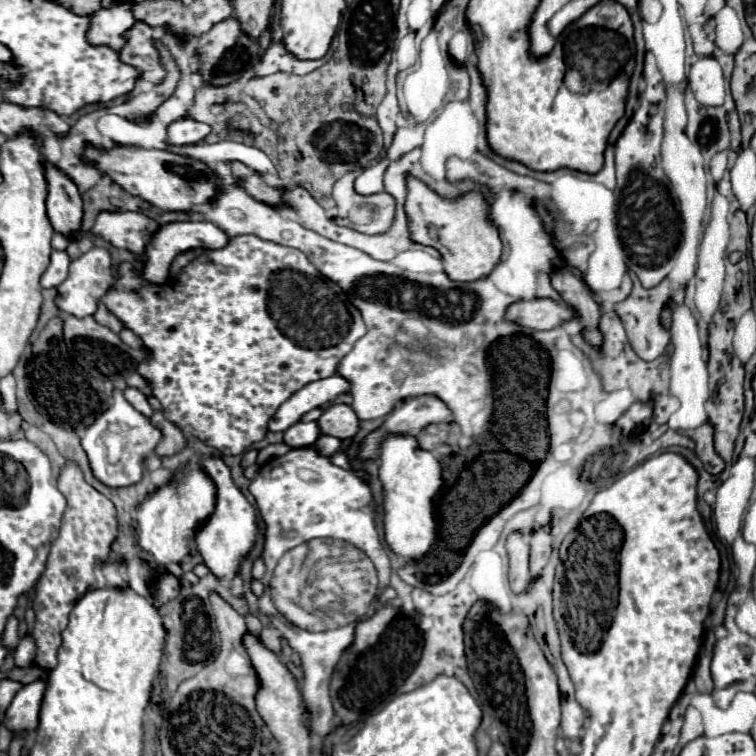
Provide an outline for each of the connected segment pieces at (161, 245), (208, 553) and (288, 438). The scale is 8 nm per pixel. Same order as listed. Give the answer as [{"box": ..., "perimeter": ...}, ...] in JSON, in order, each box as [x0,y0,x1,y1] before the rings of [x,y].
[{"box":[143,221,231,283],"perimeter":[[[185,221],[185,223],[169,223],[169,225],[163,225],[151,245],[147,247],[147,263],[143,267],[143,279],[149,281],[149,283],[167,283],[169,281],[169,265],[171,261],[187,251],[187,249],[221,249],[225,247],[227,243],[231,241],[231,237],[219,229],[215,223],[209,223],[209,221]]]},{"box":[197,457,257,581],"perimeter":[[[209,457],[201,461],[201,467],[209,473],[209,477],[217,485],[217,505],[215,513],[209,517],[207,525],[199,529],[197,533],[197,551],[203,557],[203,563],[209,567],[209,571],[221,579],[221,581],[231,581],[241,567],[241,561],[249,555],[257,541],[257,511],[255,507],[245,499],[241,489],[233,483],[231,469],[217,457]]]},{"box":[285,421,321,447],"perimeter":[[[311,421],[311,423],[295,423],[291,425],[291,429],[285,431],[285,443],[289,447],[309,447],[313,445],[319,437],[321,437],[321,429],[319,429],[319,423],[317,421]]]}]

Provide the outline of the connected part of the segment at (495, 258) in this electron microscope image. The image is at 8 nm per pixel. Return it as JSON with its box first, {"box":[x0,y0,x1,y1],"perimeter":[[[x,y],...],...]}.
{"box":[405,175,499,281],"perimeter":[[[407,175],[405,213],[411,241],[437,249],[443,257],[443,271],[451,277],[451,281],[477,281],[479,277],[489,275],[499,263],[499,231],[489,217],[489,201],[479,191],[445,199],[421,179]]]}

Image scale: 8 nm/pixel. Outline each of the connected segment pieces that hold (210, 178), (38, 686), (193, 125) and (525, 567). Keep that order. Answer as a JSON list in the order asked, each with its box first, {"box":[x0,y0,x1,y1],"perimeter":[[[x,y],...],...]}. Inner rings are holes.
[{"box":[87,145,221,213],"perimeter":[[[117,145],[113,151],[103,153],[91,153],[91,149],[87,149],[87,157],[91,157],[91,161],[95,161],[95,165],[99,165],[99,169],[127,193],[137,195],[163,211],[195,213],[195,205],[211,203],[221,193],[217,175],[205,163],[191,157],[175,155],[171,151]]]},{"box":[5,679,45,733],"perimeter":[[[37,679],[33,683],[23,685],[17,695],[13,697],[13,703],[7,709],[5,725],[19,733],[19,731],[33,731],[39,725],[39,709],[41,699],[45,693],[45,679]]]},{"box":[167,119,211,145],"perimeter":[[[179,119],[167,127],[169,145],[193,145],[203,141],[209,135],[211,127],[193,119]]]},{"box":[507,531,531,593],"perimeter":[[[513,531],[507,537],[507,553],[509,553],[509,581],[515,593],[527,589],[531,575],[529,575],[529,541],[527,535],[521,531]]]}]

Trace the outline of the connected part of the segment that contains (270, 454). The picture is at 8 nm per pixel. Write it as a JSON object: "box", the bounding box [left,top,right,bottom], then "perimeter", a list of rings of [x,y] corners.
{"box":[257,443,289,463],"perimeter":[[[279,443],[279,445],[267,445],[267,447],[263,447],[263,449],[259,451],[257,463],[265,463],[265,461],[269,461],[269,459],[273,459],[273,457],[279,457],[279,455],[287,453],[287,451],[289,451],[289,447],[285,447],[285,443]]]}

